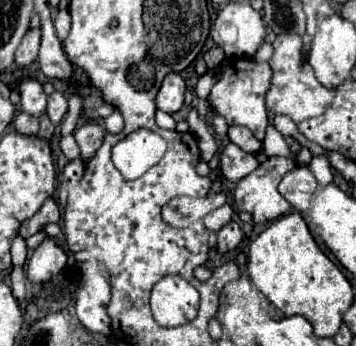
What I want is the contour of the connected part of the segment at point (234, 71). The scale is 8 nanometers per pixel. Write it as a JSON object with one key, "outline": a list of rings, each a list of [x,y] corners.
{"outline":[[[252,57],[248,59],[224,59],[220,63],[220,79],[214,83],[210,91],[210,107],[216,115],[222,115],[228,125],[244,125],[248,127],[254,137],[264,139],[266,127],[270,123],[268,119],[268,109],[264,103],[264,97],[270,89],[270,79],[272,79],[272,69],[268,63],[260,63]]]}

